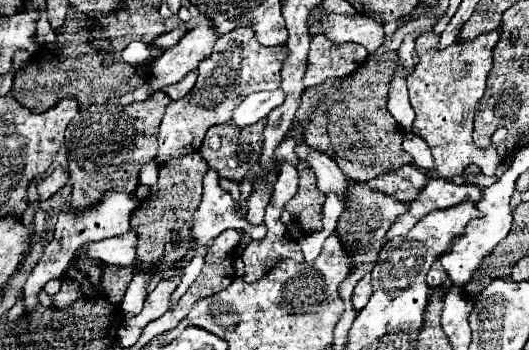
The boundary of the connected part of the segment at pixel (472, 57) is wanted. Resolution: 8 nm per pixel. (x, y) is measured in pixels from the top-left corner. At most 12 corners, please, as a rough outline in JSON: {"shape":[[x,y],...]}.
{"shape":[[501,31],[437,51],[417,39],[407,77],[413,133],[437,179],[469,163],[493,176],[495,147],[471,139]]}

